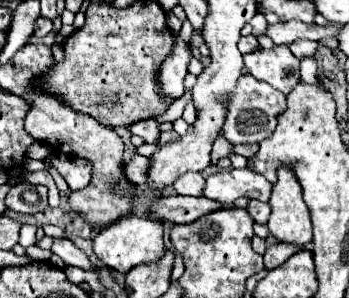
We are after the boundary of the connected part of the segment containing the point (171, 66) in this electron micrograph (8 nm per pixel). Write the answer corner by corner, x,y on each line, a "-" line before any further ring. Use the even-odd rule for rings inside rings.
176,37
174,47
170,51
170,55
164,59
164,63
160,65
160,89
158,95
160,97
182,97
184,95
184,77
188,73
188,63
194,59
192,53
192,43
190,41
182,41
180,37

